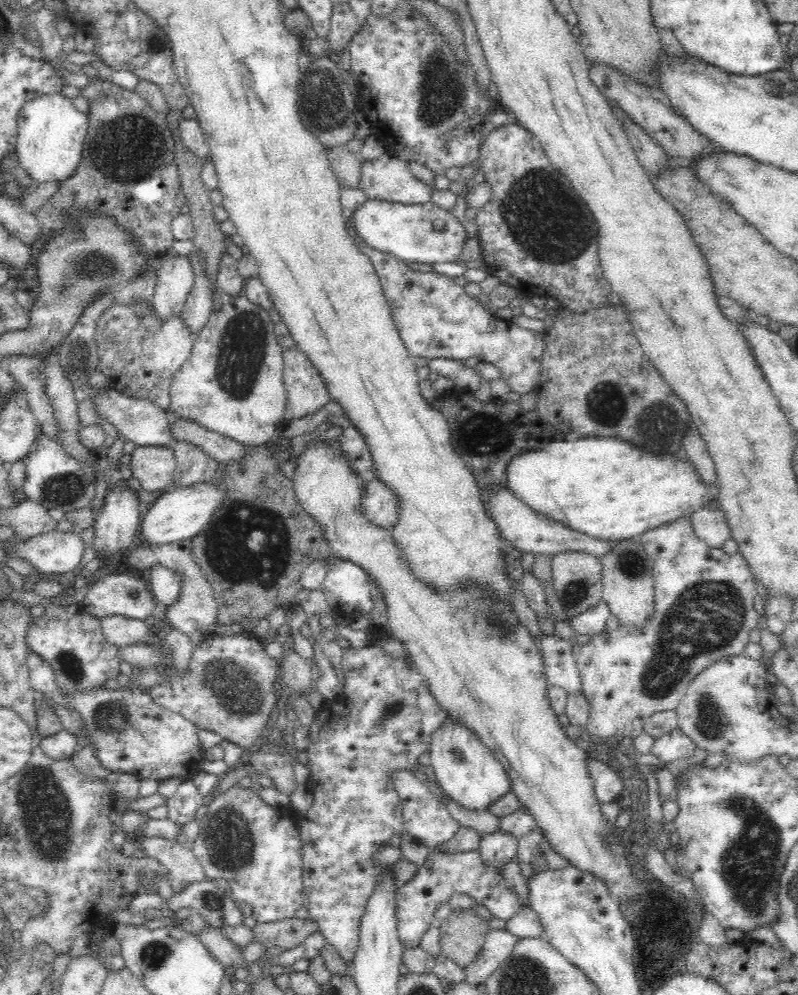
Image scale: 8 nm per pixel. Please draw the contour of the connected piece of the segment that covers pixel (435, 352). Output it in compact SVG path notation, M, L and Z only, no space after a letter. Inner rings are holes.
M352 214L344 219L348 235L354 239L360 252L370 259L378 275L393 322L411 357L464 361L470 356L478 356L502 372L512 392L523 395L539 389L540 358L545 348L543 334L525 330L506 314L490 314L477 300L469 297L465 287L456 284L453 277L434 271L425 273L394 255L370 248L357 235Z

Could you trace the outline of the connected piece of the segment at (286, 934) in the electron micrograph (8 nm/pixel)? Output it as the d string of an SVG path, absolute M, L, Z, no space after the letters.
M286 918L280 922L257 924L253 931L253 940L261 942L266 947L280 946L291 949L300 946L308 936L317 932L317 925L310 919Z

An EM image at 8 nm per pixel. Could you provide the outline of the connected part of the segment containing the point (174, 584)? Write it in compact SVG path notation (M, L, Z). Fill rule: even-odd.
M160 565L153 566L146 571L143 578L156 602L162 602L162 604L172 604L182 591L180 577Z

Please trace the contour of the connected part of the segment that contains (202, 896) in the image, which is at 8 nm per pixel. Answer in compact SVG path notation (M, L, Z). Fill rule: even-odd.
M214 881L188 882L180 890L173 890L169 910L194 909L212 927L235 927L243 922L245 908L237 903L228 891L222 891Z

